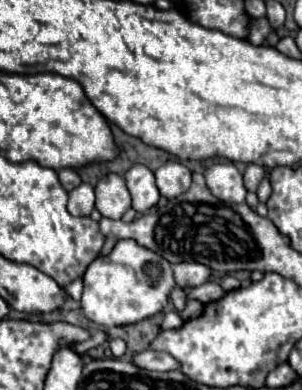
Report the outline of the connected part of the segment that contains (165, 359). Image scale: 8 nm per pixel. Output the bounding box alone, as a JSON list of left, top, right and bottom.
[134,351,182,371]

